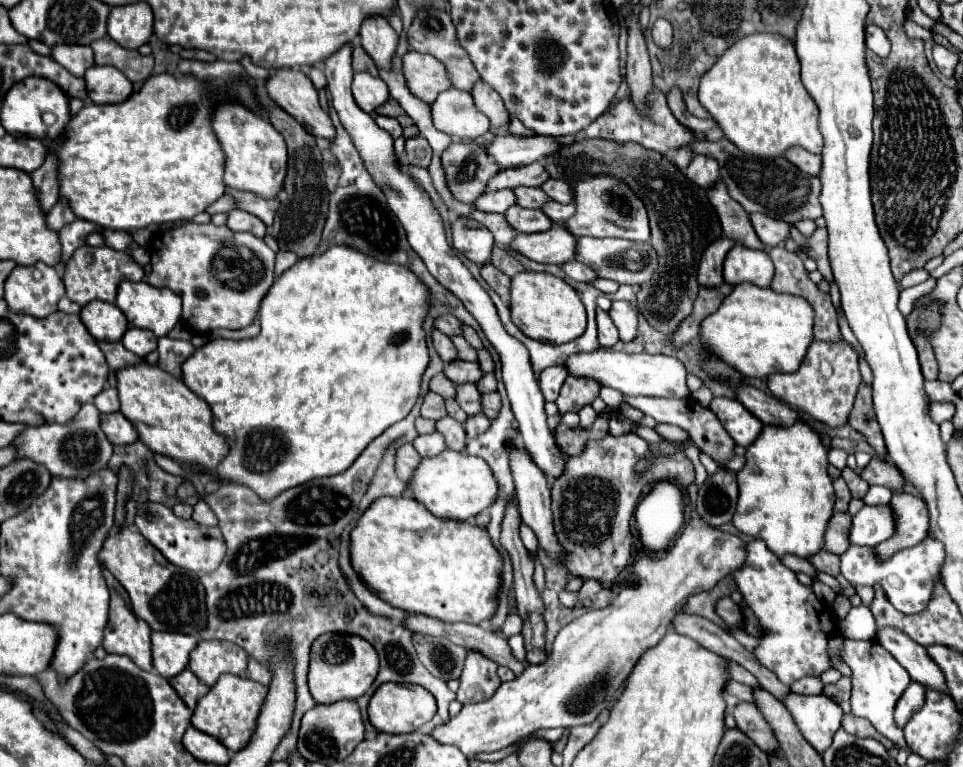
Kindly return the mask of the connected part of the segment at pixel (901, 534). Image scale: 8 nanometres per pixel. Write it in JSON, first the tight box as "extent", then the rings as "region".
{"extent":[874,493,928,561],"region":[[[894,493],[888,507],[896,517],[896,533],[892,539],[874,547],[876,557],[886,561],[892,553],[918,545],[928,533],[928,511],[920,497],[910,493]]]}

